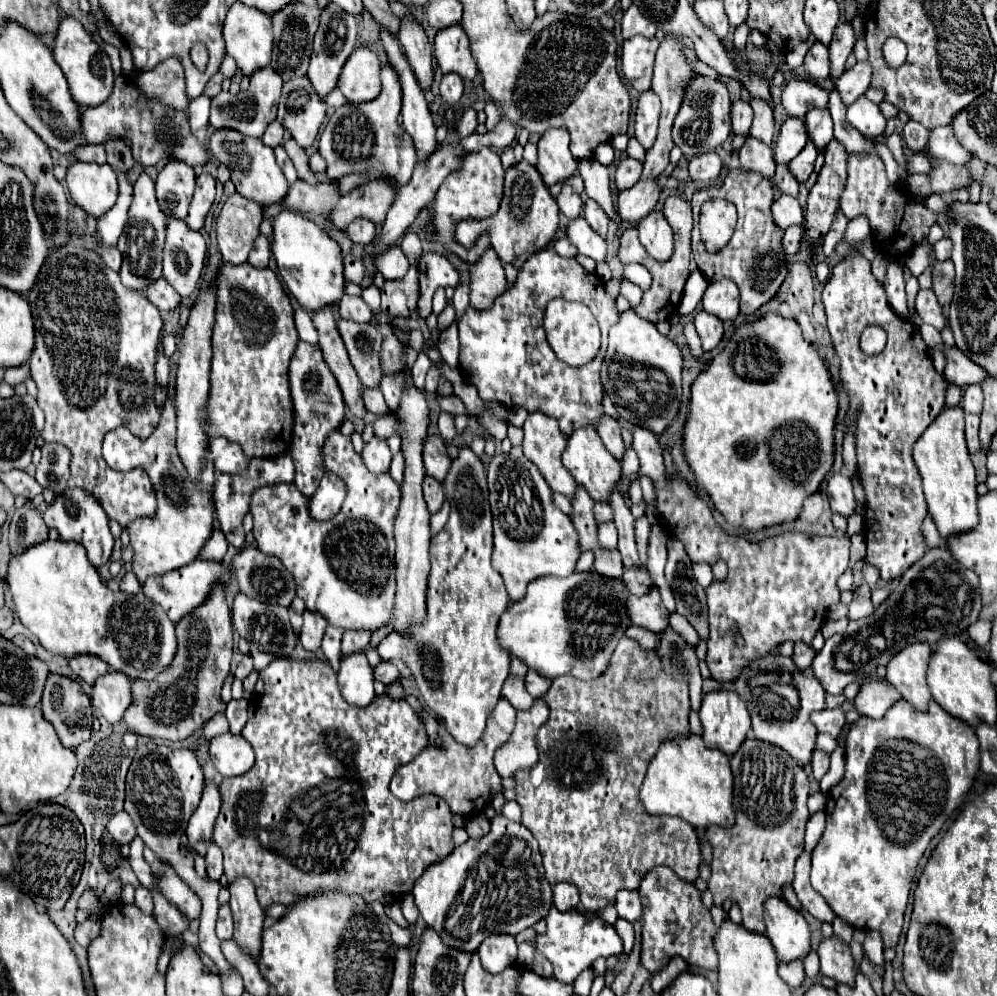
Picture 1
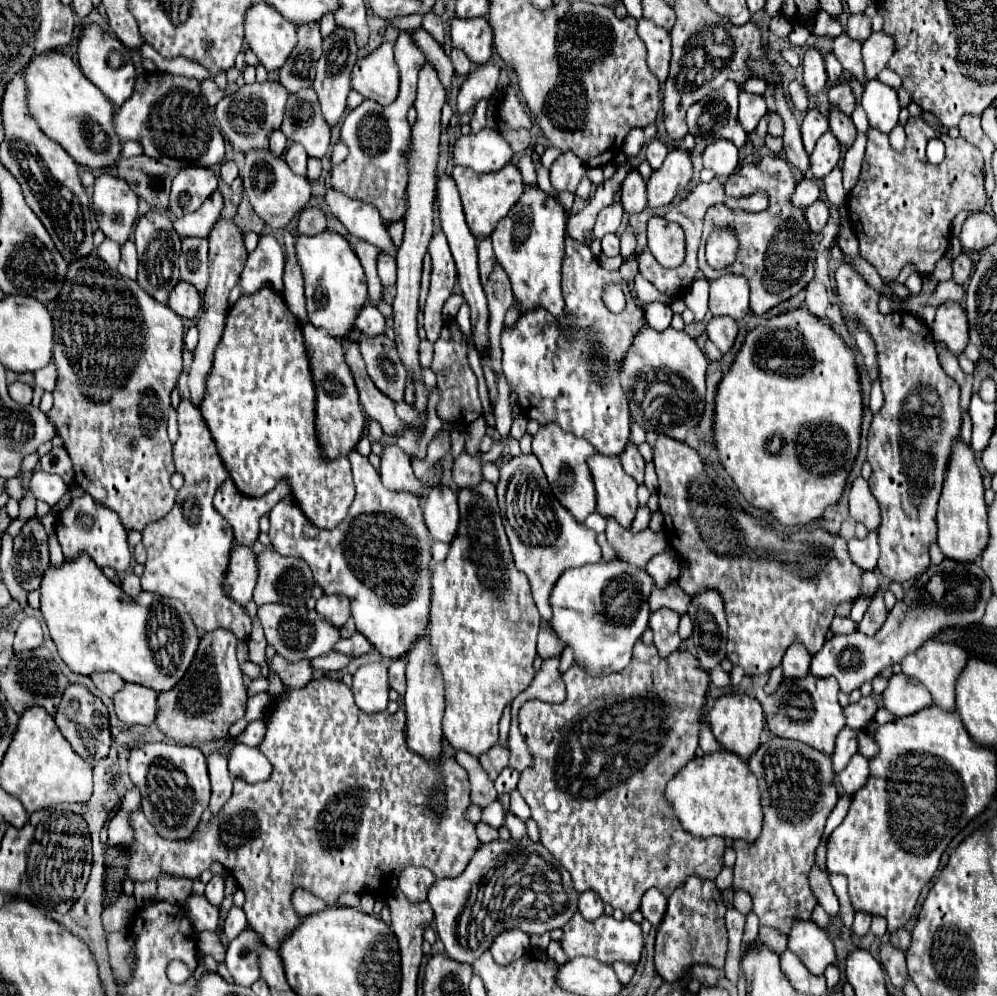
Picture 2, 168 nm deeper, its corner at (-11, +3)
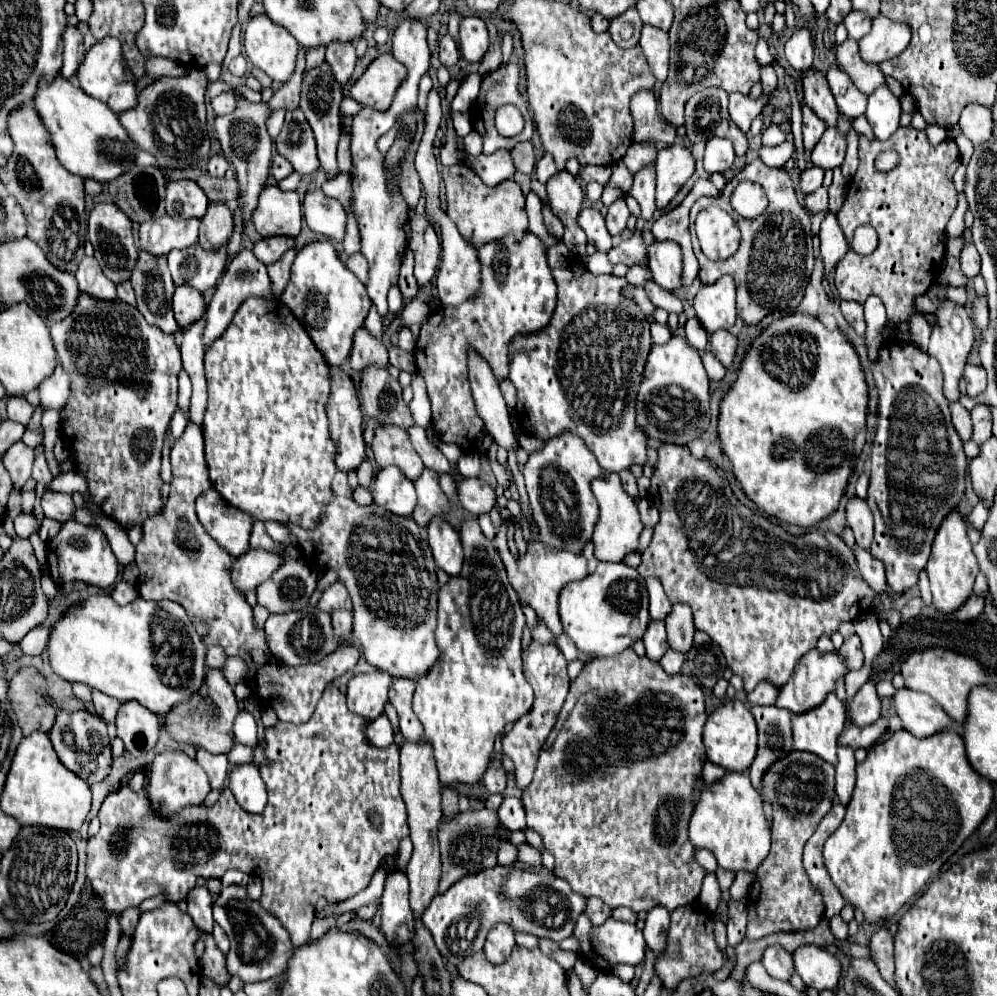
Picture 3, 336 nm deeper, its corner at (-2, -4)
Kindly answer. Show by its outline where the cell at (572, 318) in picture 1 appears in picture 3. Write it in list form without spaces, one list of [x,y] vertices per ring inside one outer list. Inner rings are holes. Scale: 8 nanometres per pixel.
[[[530,230],[524,232],[520,240],[508,236],[500,242],[480,246],[478,256],[482,262],[482,290],[478,296],[460,306],[442,306],[440,310],[434,310],[428,322],[422,324],[420,338],[416,342],[416,366],[428,386],[432,426],[442,442],[462,444],[464,450],[474,448],[478,434],[484,428],[484,422],[474,408],[468,384],[468,346],[474,346],[484,354],[500,383],[508,376],[508,342],[518,332],[530,334],[542,330],[554,312],[556,298],[556,284],[548,266],[546,244]]]

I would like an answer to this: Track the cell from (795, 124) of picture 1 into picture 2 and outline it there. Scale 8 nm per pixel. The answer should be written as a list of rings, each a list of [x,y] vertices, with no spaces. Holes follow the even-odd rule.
[[[819,109],[807,111],[807,115],[805,115],[805,119],[803,119],[803,125],[801,125],[801,135],[803,135],[805,151],[807,151],[809,155],[813,153],[817,139],[819,139],[827,129],[829,129],[829,121],[827,121],[827,117],[825,117]]]

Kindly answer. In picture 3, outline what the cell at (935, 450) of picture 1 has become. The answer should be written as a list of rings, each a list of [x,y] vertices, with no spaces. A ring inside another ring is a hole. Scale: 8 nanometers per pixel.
[[[960,510],[948,514],[948,518],[944,518],[944,522],[940,524],[940,530],[936,532],[932,542],[932,552],[930,552],[926,572],[932,588],[932,606],[942,614],[958,610],[966,602],[968,594],[972,594],[972,584],[978,574],[978,562],[972,550],[972,542],[968,538],[966,518],[962,516]]]

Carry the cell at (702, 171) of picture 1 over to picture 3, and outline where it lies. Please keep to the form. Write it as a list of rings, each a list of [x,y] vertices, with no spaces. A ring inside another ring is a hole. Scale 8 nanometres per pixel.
[[[710,138],[706,144],[704,152],[704,168],[706,172],[720,172],[724,174],[726,170],[732,168],[734,162],[734,148],[728,138]]]

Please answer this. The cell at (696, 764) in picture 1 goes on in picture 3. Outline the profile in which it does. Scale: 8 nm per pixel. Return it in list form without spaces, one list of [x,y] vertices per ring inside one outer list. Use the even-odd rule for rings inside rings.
[[[726,772],[714,784],[704,786],[688,824],[688,838],[694,848],[710,850],[720,868],[730,872],[754,872],[770,852],[770,828],[762,806],[762,798],[746,772]]]

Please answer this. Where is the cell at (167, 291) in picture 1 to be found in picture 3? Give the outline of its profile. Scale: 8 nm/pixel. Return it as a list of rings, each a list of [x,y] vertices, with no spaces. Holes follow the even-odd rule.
[[[178,286],[174,292],[174,318],[180,328],[188,328],[194,324],[206,310],[206,302],[198,290],[190,286]]]

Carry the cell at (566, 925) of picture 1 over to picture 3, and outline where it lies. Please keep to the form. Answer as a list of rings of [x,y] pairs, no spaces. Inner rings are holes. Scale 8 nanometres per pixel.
[[[580,920],[572,932],[572,936],[578,940],[578,952],[582,954],[584,960],[592,962],[592,966],[596,970],[610,970],[612,966],[618,966],[618,964],[630,964],[630,966],[636,966],[644,960],[644,950],[646,950],[646,942],[642,938],[642,932],[634,926],[634,924],[628,924],[628,922],[618,922],[618,920],[608,920],[604,922],[602,926],[598,928],[592,928],[592,934],[590,934],[590,946],[586,942],[588,938],[588,930],[582,926],[580,928]]]

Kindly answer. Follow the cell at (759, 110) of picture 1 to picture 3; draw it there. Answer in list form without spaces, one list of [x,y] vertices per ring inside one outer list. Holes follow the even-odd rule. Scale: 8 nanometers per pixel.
[[[770,124],[764,132],[762,132],[762,144],[764,146],[778,146],[786,140],[786,134],[776,126],[776,124]]]

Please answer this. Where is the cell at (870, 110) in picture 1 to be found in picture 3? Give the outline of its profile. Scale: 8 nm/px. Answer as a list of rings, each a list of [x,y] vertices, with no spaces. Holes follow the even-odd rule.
[[[886,86],[876,88],[868,96],[866,120],[872,126],[872,130],[874,130],[878,140],[886,140],[898,128],[900,102]]]

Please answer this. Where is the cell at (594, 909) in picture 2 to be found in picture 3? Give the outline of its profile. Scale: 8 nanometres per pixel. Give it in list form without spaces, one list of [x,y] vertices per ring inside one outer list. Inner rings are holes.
[[[590,896],[590,898],[588,898],[584,914],[590,918],[592,926],[600,926],[600,924],[604,924],[604,922],[610,918],[610,912],[612,912],[612,908],[604,906],[604,902],[602,902],[600,898],[596,898],[596,896]]]

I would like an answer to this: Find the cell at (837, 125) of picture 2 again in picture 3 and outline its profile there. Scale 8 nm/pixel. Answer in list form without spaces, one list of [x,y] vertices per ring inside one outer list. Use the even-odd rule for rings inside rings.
[[[810,68],[804,74],[804,102],[816,112],[816,116],[828,124],[828,128],[838,126],[838,108],[828,82],[822,74]]]

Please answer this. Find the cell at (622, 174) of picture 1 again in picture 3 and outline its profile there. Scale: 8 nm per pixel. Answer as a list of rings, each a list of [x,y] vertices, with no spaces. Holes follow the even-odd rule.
[[[618,198],[614,200],[610,206],[608,206],[608,214],[606,214],[606,228],[608,232],[614,236],[614,234],[620,234],[624,228],[626,228],[626,222],[630,218],[630,210],[626,206],[626,200],[624,198]]]

